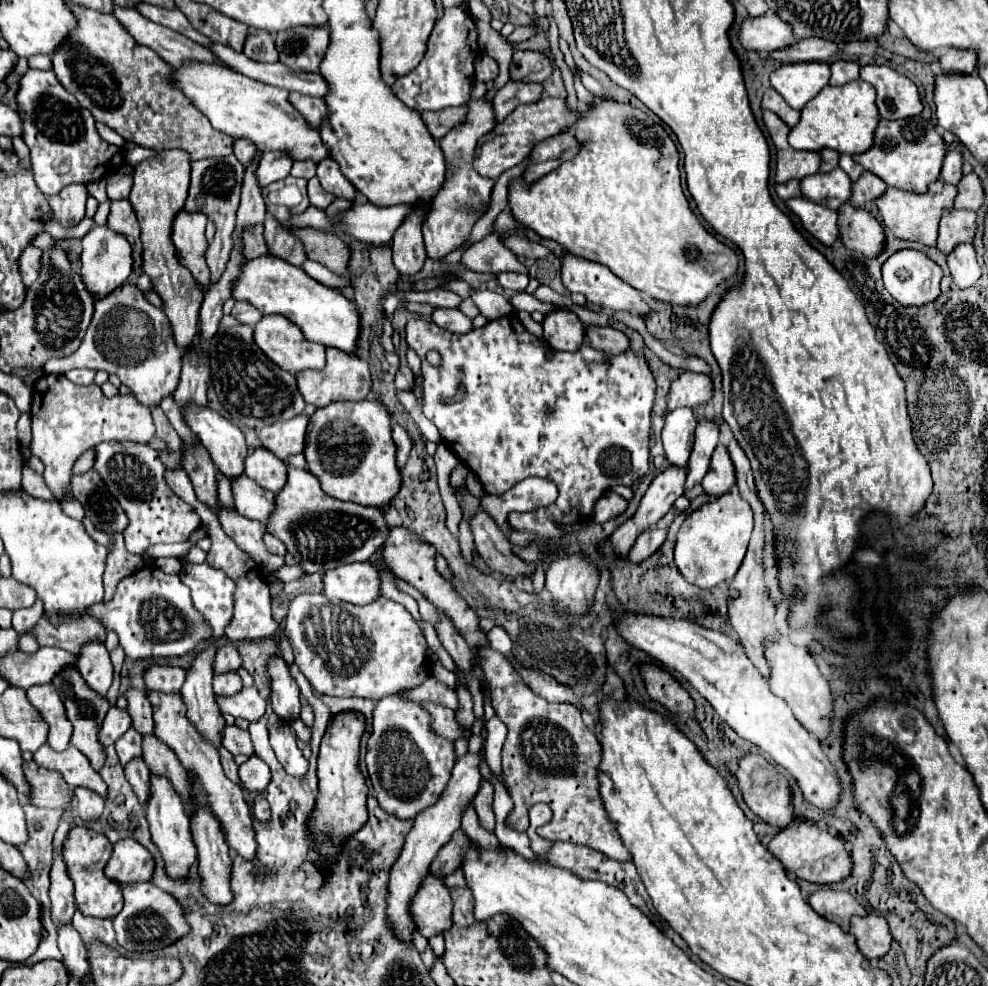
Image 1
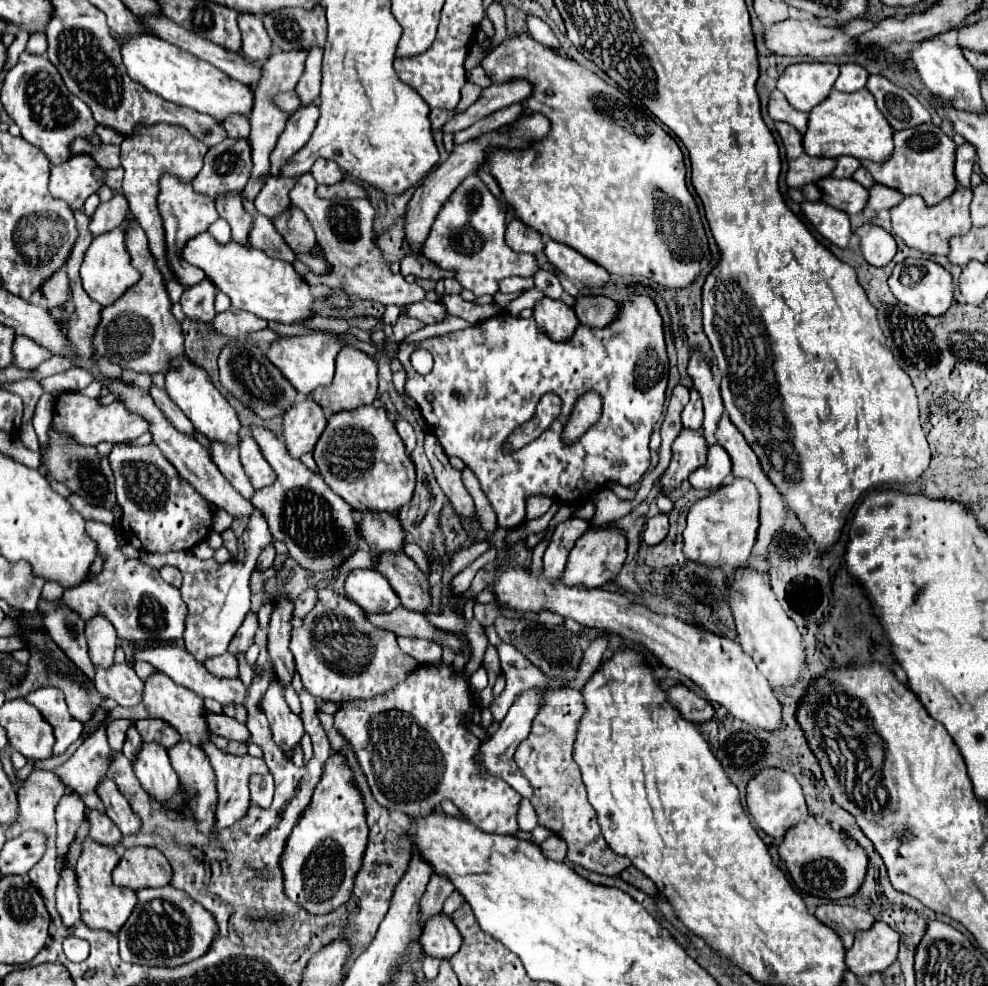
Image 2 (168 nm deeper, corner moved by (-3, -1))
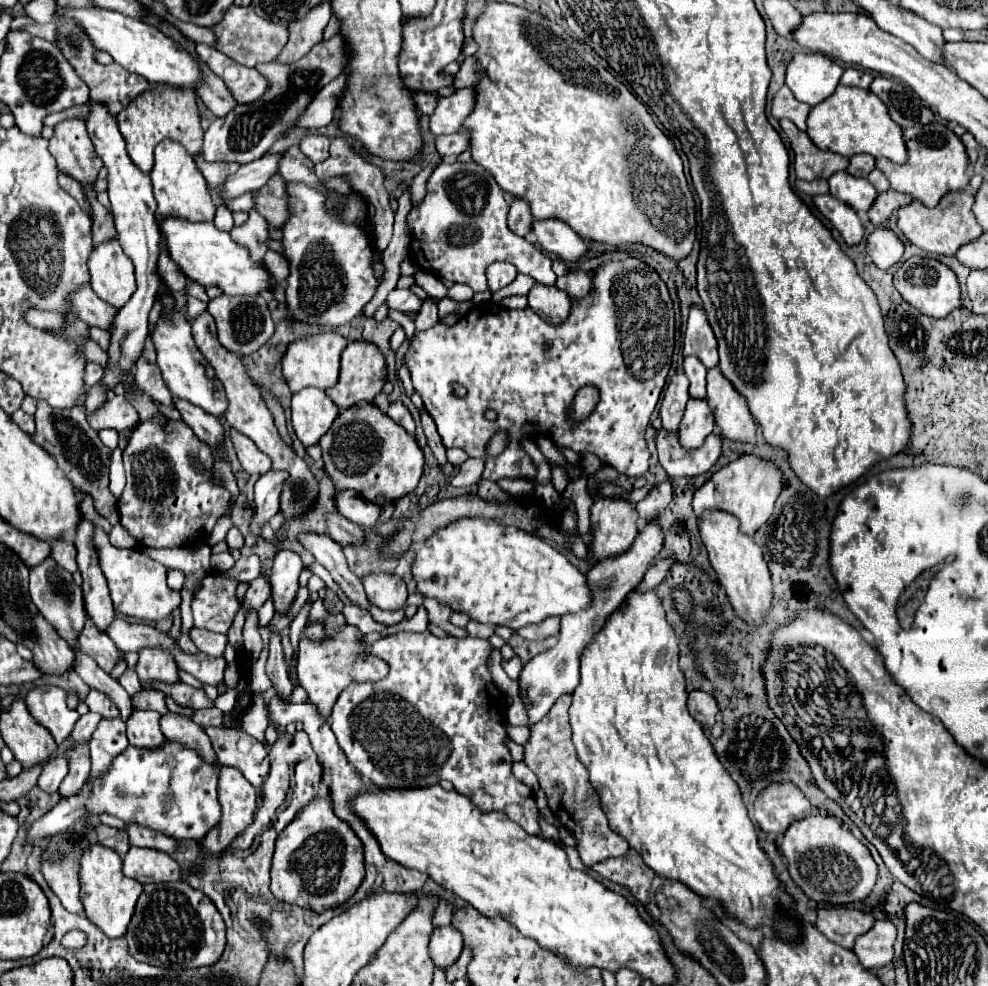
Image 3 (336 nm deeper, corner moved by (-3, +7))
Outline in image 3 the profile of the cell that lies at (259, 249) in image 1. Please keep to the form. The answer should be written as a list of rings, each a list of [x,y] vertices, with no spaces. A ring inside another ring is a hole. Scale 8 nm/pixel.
[[[202,156],[196,158],[196,166],[204,174],[204,178],[212,190],[218,190],[222,186],[222,182],[226,182],[226,178],[240,168],[240,164],[210,164]]]

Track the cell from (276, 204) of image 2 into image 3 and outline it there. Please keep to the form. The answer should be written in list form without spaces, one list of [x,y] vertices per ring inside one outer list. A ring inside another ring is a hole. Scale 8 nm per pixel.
[[[248,192],[248,194],[242,194],[238,198],[234,198],[230,204],[228,204],[228,210],[232,212],[238,212],[238,210],[252,210],[254,208],[254,194],[256,192]]]

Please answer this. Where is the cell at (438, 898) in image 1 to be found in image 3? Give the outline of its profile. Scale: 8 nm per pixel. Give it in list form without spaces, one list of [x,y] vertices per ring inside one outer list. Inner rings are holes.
[[[444,926],[444,928],[436,928],[432,932],[432,938],[430,938],[430,958],[432,962],[438,966],[438,968],[446,968],[450,966],[452,962],[456,962],[456,958],[460,956],[462,952],[462,934],[452,928],[452,926]]]

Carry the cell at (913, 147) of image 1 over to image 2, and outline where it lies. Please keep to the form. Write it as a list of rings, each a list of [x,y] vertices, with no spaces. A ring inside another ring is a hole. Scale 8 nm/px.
[[[928,122],[922,126],[910,128],[910,130],[894,132],[894,144],[896,144],[896,148],[894,148],[890,162],[884,162],[884,164],[862,162],[862,166],[874,176],[874,180],[878,184],[894,188],[894,190],[902,192],[904,196],[918,194],[924,198],[924,202],[928,206],[942,202],[956,190],[956,186],[958,186],[956,176],[954,176],[956,144],[938,126]]]

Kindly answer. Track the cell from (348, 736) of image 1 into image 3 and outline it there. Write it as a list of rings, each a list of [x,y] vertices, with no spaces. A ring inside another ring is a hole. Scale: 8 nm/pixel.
[[[330,792],[316,796],[300,810],[276,840],[272,858],[272,894],[288,904],[326,912],[344,904],[364,878],[364,846],[348,822],[342,822],[332,808]]]

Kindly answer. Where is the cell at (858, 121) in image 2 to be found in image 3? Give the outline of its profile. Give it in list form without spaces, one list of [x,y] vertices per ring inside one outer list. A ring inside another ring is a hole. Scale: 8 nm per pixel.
[[[838,86],[836,92],[826,98],[824,102],[816,104],[810,114],[808,114],[808,120],[806,120],[808,128],[806,128],[806,134],[810,136],[810,140],[822,148],[822,150],[828,150],[828,152],[838,152],[840,156],[852,156],[852,154],[870,154],[874,158],[888,158],[892,162],[898,162],[902,164],[906,160],[906,146],[904,146],[904,140],[902,140],[902,128],[890,118],[888,114],[888,108],[884,106],[884,102],[874,96],[870,90],[862,90],[862,88],[848,88],[848,86]]]

